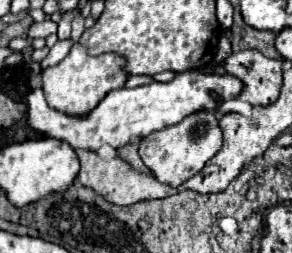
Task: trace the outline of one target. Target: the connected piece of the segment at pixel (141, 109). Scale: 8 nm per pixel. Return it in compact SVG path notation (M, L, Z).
M188 70L182 74L176 74L176 78L168 84L154 82L148 86L138 88L120 88L112 90L88 116L84 118L72 118L58 110L52 110L42 94L42 88L32 88L26 96L28 116L26 122L34 130L38 130L44 136L64 140L72 148L86 148L86 150L98 150L100 146L108 144L112 148L120 148L130 142L134 136L148 136L150 132L168 128L172 124L178 124L186 116L198 110L210 110L218 112L222 102L236 98L244 90L242 80L238 80L232 74L202 74L198 70Z

